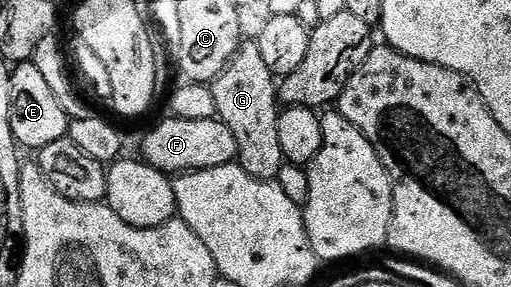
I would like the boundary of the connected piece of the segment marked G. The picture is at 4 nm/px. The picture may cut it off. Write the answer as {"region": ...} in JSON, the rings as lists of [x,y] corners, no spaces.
{"region":[[[245,39],[241,43],[235,58],[220,71],[210,87],[218,106],[219,120],[230,126],[234,142],[238,142],[240,167],[254,178],[275,181],[286,163],[278,139],[278,118],[282,105],[278,99],[278,77],[272,73],[270,66],[266,66],[255,39]]]}

